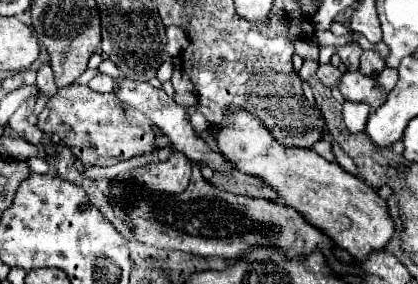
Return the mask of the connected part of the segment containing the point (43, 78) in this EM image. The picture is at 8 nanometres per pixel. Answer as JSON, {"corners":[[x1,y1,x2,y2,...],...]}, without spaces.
{"corners":[[42,63,42,65,40,65,38,77,36,77,36,85,38,85,38,89,40,89,44,95,48,95,48,97,52,97,52,95,56,93,56,89,50,89,50,63]]}

